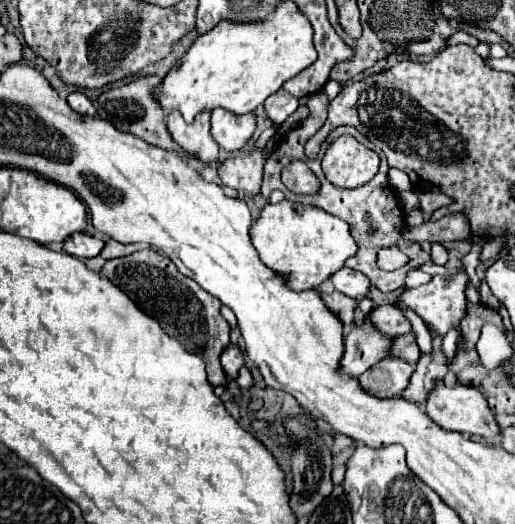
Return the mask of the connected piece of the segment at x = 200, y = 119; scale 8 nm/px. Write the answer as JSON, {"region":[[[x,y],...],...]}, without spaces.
{"region":[[[179,113],[167,115],[167,129],[173,141],[189,155],[193,155],[203,167],[215,167],[221,163],[217,143],[209,135],[209,113],[199,113],[193,125],[185,125]]]}

